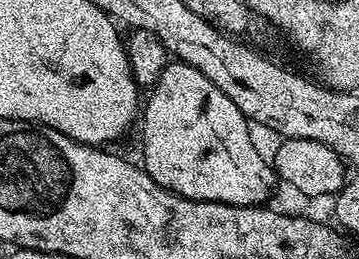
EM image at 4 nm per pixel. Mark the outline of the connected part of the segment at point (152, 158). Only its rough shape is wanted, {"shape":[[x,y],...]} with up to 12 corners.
{"shape":[[194,65],[143,105],[143,168],[192,201],[260,206],[279,178]]}

